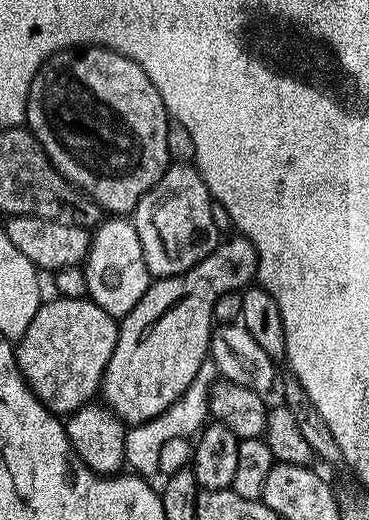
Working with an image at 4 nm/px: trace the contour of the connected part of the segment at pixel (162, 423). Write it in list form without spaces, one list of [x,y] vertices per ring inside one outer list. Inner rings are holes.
[[[209,373],[198,374],[196,380],[192,380],[192,384],[184,392],[184,396],[180,396],[180,400],[176,400],[176,404],[168,407],[163,414],[147,422],[141,422],[139,426],[130,426],[127,429],[126,466],[133,473],[139,476],[157,475],[160,471],[160,452],[163,451],[164,444],[168,440],[175,439],[176,436],[190,438],[197,435],[207,425],[208,419],[211,417],[210,387],[216,381],[215,375]]]

